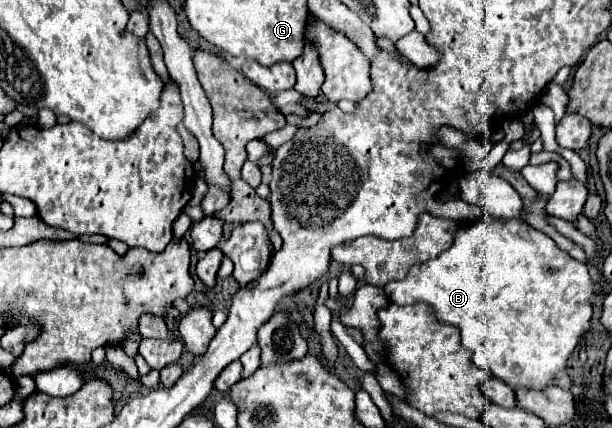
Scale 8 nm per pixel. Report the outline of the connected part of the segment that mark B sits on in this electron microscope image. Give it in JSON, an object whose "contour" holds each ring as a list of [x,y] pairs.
{"contour":[[[484,217],[470,227],[458,229],[448,251],[432,261],[412,265],[406,279],[386,283],[384,291],[396,305],[414,305],[422,301],[430,305],[440,323],[458,327],[462,345],[474,355],[472,361],[512,389],[544,389],[554,381],[556,373],[566,367],[580,337],[590,329],[590,297],[594,293],[594,283],[584,263],[574,261],[568,253],[558,249],[550,237],[536,231],[526,221]]]}

